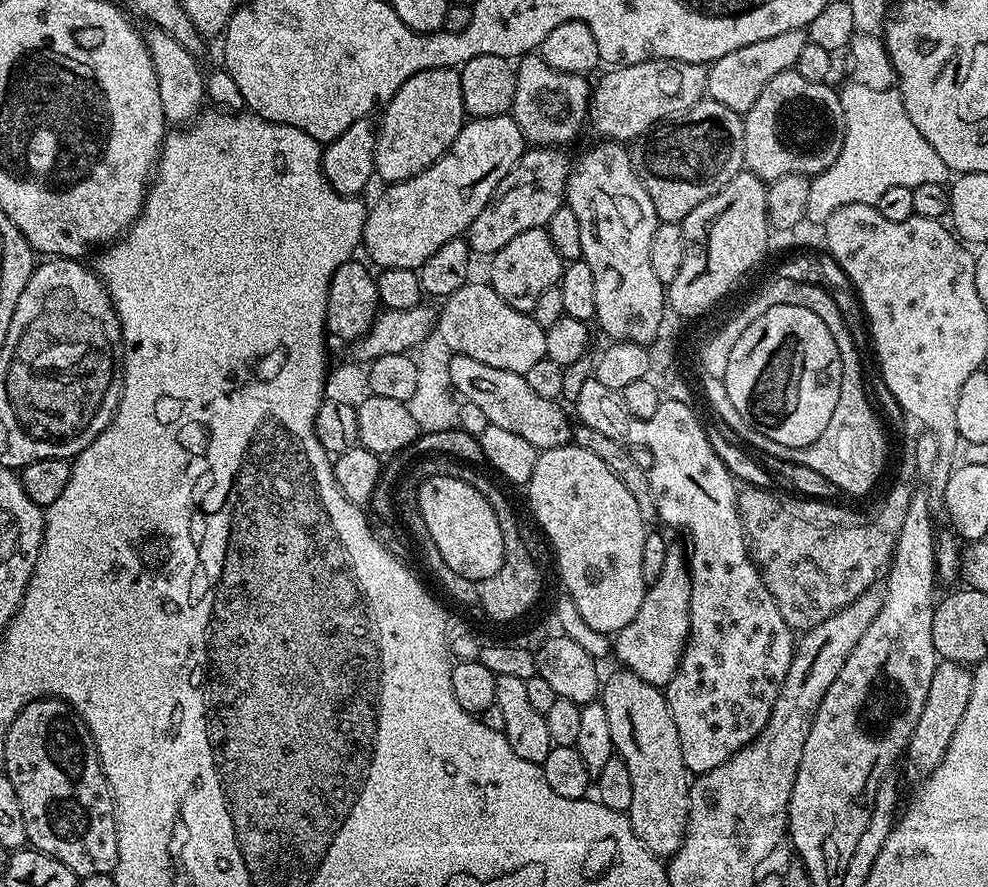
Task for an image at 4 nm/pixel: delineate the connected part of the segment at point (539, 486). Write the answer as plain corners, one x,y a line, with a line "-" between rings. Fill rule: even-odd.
576,442
543,449
536,457
534,474
528,479
526,491
533,518
540,523
541,530
548,535
556,551
563,591
574,598
574,606
578,606
582,618
592,629
609,634
620,632
638,613
646,591
642,578
642,542
646,535
646,522
638,510
638,502
634,502
634,494
618,482
610,466
598,458
595,450
579,448

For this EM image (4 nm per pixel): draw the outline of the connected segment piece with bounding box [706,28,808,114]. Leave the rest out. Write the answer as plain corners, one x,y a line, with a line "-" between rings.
791,28
786,30
786,34
774,34
774,38
750,42
750,46
742,46
742,50
730,50
730,54
722,54
722,58
712,61
708,68
707,99
741,114
749,112
754,102
758,102
758,94
762,94
770,78
795,69
802,48
807,44
807,35
801,29

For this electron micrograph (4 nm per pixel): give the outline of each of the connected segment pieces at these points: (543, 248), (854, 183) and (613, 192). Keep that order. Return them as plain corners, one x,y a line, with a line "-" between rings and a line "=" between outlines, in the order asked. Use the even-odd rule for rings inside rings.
547,227
522,230
522,234
514,234
513,240
506,242
506,246
502,246
502,250
498,250
496,255
491,257
490,283
505,302
514,306
514,310
531,314
538,303
538,297
559,285
565,263
558,250
554,250
554,242
550,242
=
848,82
845,88
839,89
842,102
842,114
844,115
844,145
842,154
838,154
838,162
830,166
820,176
811,177
810,198
806,202
806,217
809,221
823,222
830,218
834,210
838,210
847,204
876,205
882,193
890,190
890,186
922,186
922,182
934,182
949,175
946,162
938,158
934,146
918,134
914,122
910,122
910,114
906,114
906,106
902,102
899,91
871,89
870,86
=
620,142
596,143
600,144
582,153
580,161
571,165
566,193
566,206
574,210
574,218
578,218
578,230
582,234
581,257
594,273
594,320
600,323
609,341
649,346
656,340
666,311
666,285
658,282
650,267
650,242
654,239
658,223
654,202
650,202
650,194
646,194
646,186
642,186
634,170
631,151

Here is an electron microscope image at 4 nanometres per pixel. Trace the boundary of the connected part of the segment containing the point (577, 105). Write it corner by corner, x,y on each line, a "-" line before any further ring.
529,54
519,57
518,63
515,65
515,70
516,93
514,94
514,98
512,99
512,110
510,115
513,120
516,120
518,122
518,126
522,130
525,141
527,141
527,143
532,146
565,146
564,144
570,143
571,140
579,134
580,127
582,127
583,124
585,127
586,121
590,116
590,84
587,84
587,82
584,81
587,79
585,79
585,77
578,72
559,72
558,70
554,70
538,54

